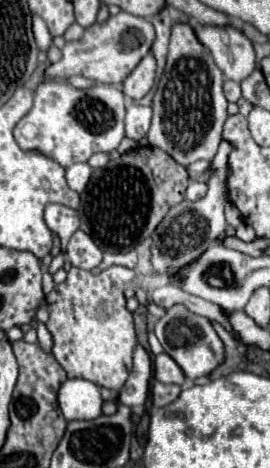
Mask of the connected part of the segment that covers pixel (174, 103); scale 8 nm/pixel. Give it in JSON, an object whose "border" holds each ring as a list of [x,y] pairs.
{"border":[[[174,24],[170,52],[158,90],[152,100],[152,124],[148,142],[168,152],[178,164],[188,166],[196,160],[212,160],[222,142],[222,126],[226,122],[228,100],[222,92],[224,74],[214,64],[212,54],[198,42],[188,24]]]}

